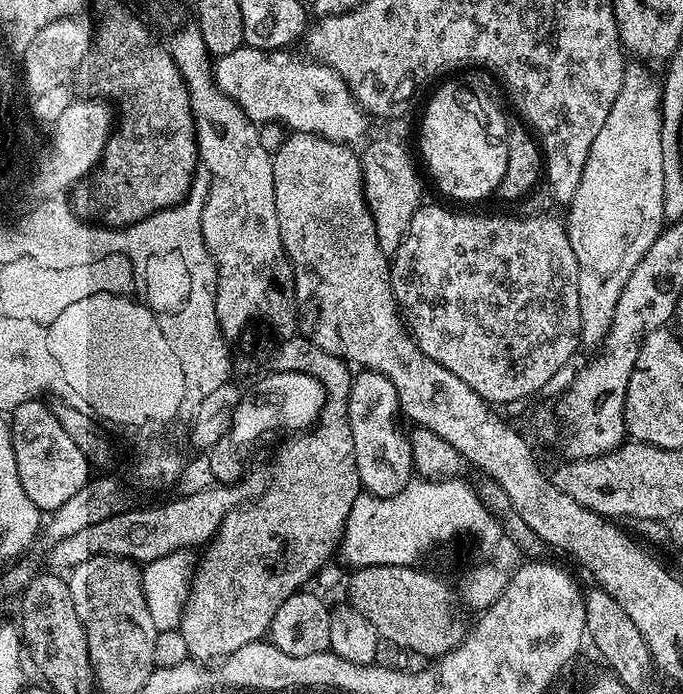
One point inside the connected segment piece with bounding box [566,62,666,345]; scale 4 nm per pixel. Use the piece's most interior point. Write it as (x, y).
(617, 213)

